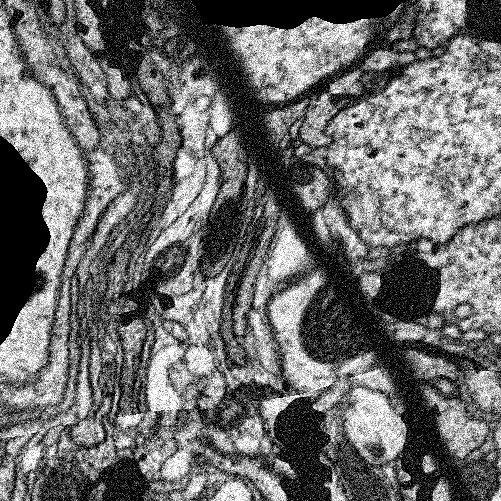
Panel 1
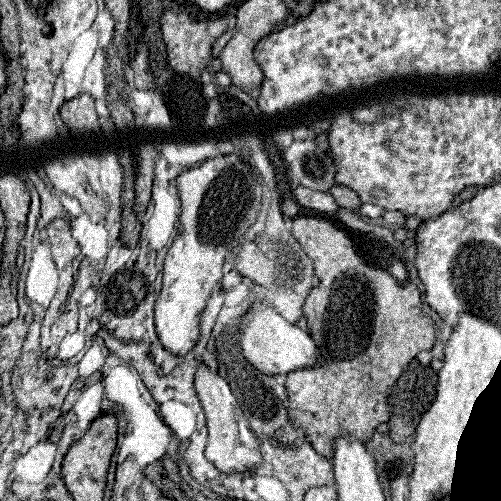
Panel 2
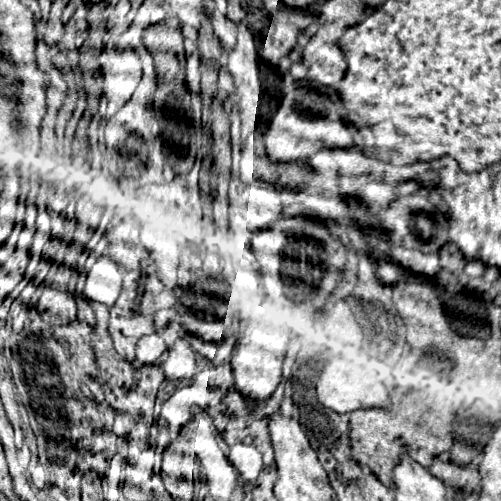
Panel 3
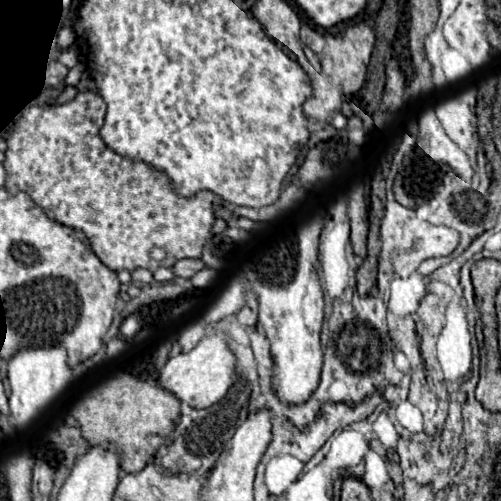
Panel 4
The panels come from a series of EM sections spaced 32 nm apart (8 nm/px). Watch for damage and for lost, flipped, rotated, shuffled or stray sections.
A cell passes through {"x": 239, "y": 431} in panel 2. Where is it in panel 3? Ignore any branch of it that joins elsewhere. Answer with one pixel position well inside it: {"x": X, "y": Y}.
{"x": 301, "y": 485}

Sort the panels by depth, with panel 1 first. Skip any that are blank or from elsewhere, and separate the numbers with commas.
1, 4, 2, 3

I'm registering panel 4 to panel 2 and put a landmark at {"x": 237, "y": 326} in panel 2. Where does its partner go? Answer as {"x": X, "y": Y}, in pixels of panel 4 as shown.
{"x": 233, "y": 366}

